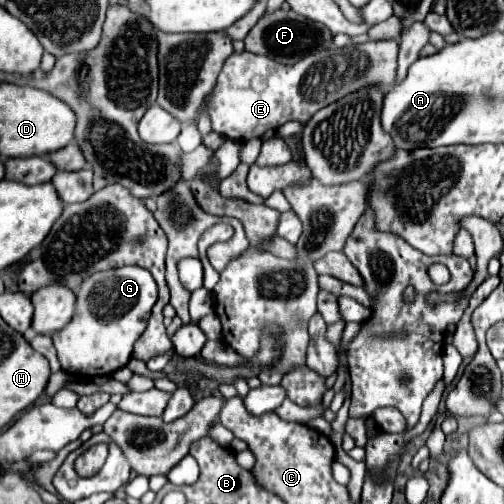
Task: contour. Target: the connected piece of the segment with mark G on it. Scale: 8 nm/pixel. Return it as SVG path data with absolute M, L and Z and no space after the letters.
M123 266L95 272L77 290L77 304L71 322L55 332L53 346L61 368L75 376L109 376L131 360L133 344L145 332L151 308L157 302L157 284L145 268Z

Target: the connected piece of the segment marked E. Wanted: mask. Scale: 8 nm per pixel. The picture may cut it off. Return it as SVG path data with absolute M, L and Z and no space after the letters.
M369 40L365 44L315 52L293 66L249 52L233 54L227 58L209 102L213 130L225 138L247 142L291 120L305 126L315 112L359 88L369 88L369 84L391 86L395 82L397 52L397 40Z

